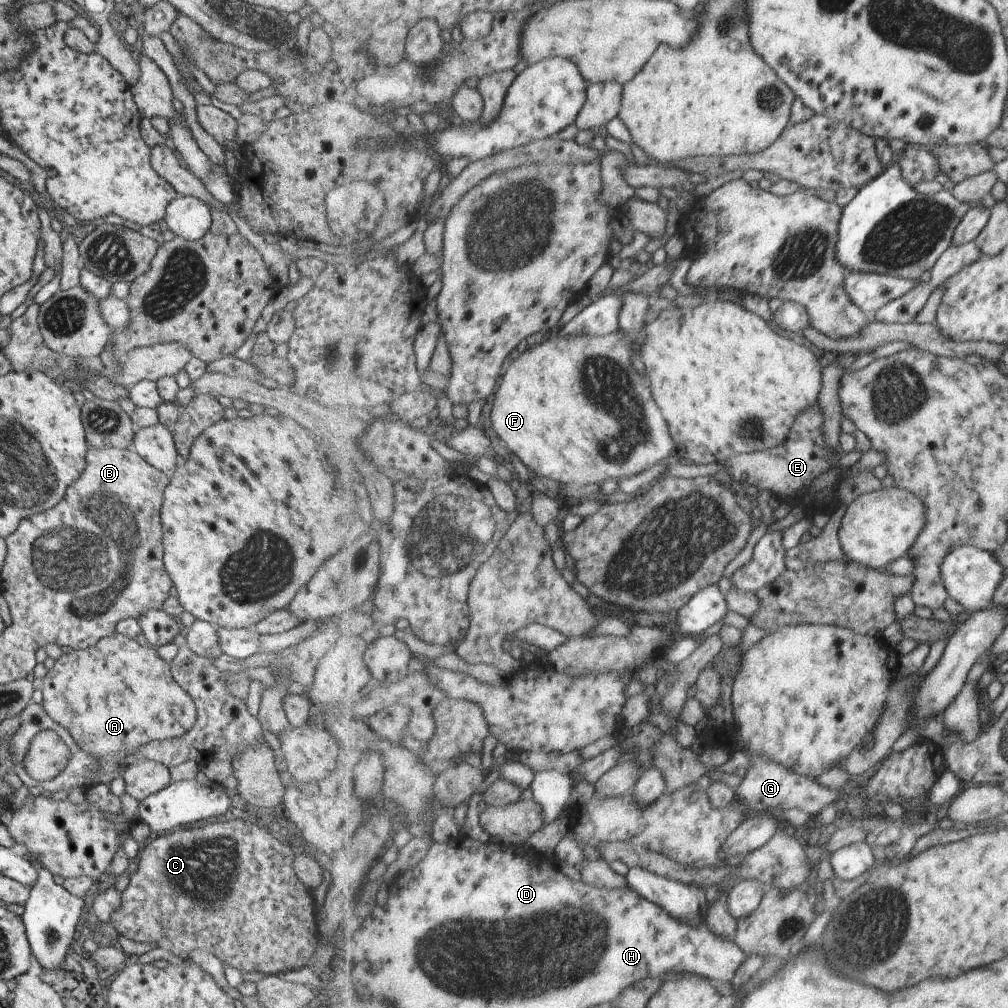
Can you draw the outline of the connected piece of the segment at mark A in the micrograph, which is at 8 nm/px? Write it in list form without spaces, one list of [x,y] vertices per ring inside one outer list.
[[[117,632],[100,638],[85,650],[70,651],[54,660],[53,666],[42,678],[40,688],[42,707],[51,720],[60,724],[72,736],[84,753],[98,760],[98,770],[91,772],[93,787],[98,783],[108,785],[123,769],[126,756],[149,741],[168,739],[185,734],[196,721],[196,706],[170,675],[170,666],[147,643],[140,647],[135,639]]]

